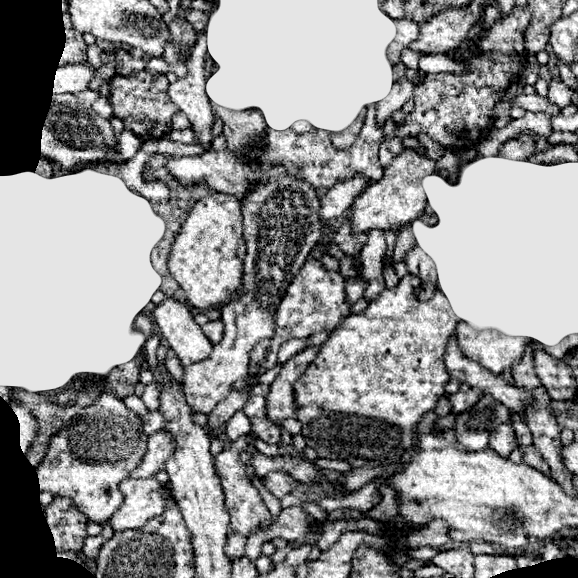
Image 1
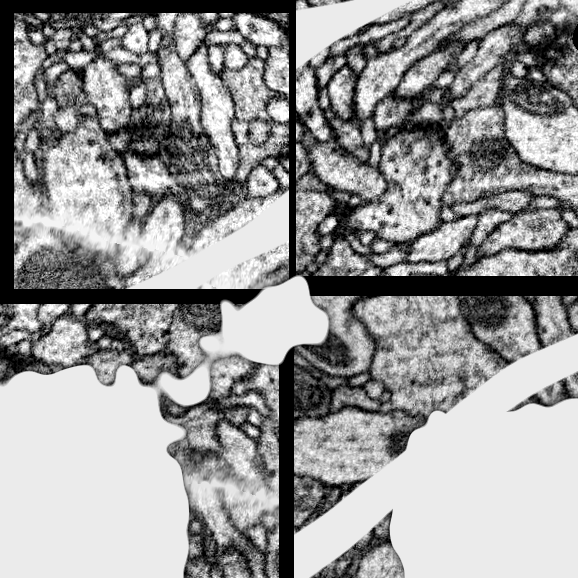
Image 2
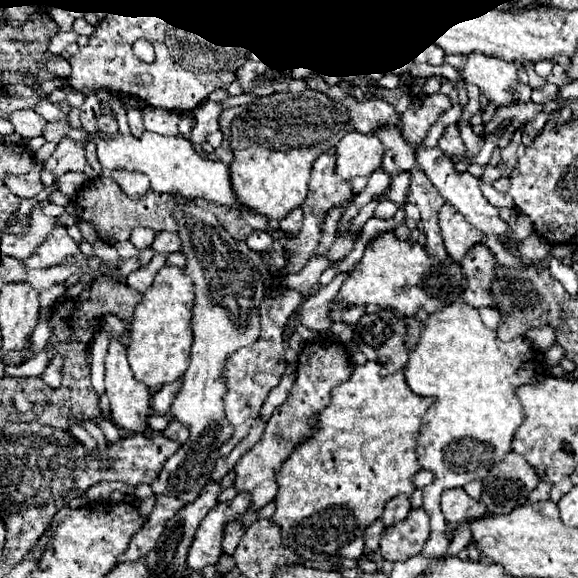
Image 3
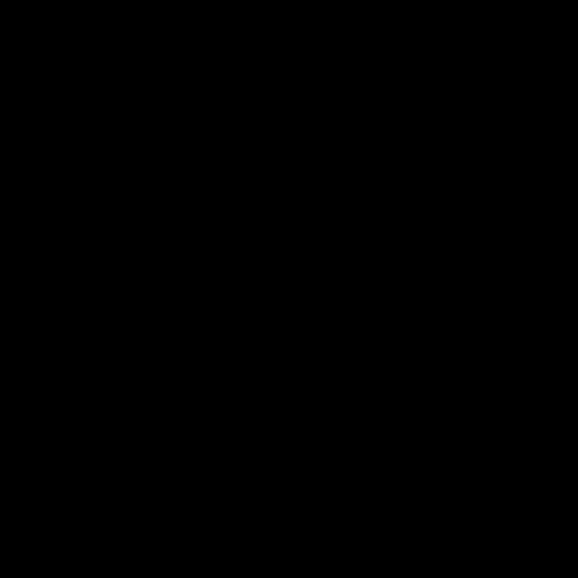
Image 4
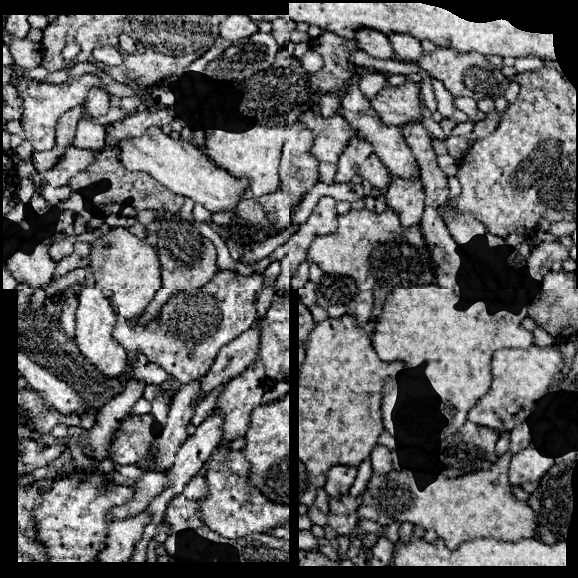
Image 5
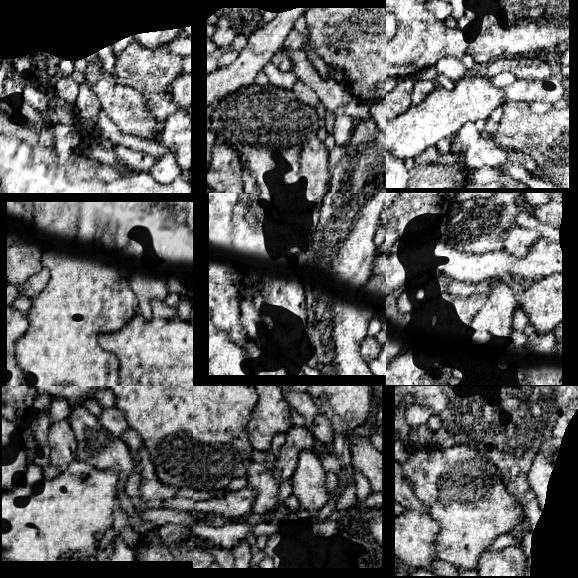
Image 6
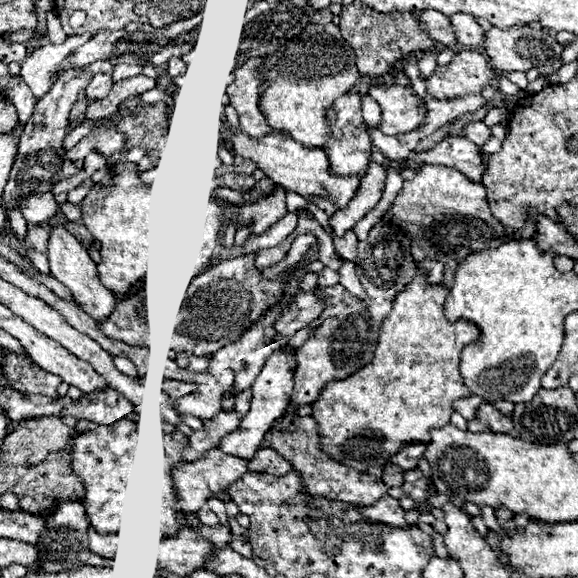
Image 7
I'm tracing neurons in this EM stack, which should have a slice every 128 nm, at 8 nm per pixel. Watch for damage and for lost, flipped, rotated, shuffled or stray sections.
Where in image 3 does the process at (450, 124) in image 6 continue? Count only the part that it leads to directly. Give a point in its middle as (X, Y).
(174, 166)

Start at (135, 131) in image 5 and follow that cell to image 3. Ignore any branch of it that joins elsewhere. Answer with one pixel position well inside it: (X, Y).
(206, 117)

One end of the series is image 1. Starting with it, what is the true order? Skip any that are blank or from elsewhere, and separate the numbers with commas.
1, 6, 3, 5, 7, 2

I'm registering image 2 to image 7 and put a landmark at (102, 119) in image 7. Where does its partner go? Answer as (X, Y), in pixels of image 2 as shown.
(127, 88)

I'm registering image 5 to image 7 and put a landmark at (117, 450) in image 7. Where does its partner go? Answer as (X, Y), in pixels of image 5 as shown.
(96, 508)

